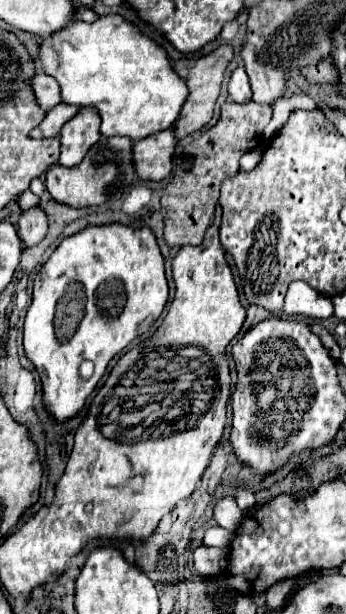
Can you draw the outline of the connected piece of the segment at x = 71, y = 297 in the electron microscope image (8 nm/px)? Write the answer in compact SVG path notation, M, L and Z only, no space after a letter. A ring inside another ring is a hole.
M125 224L89 226L75 236L65 238L53 250L35 278L33 302L25 316L25 356L41 378L43 406L55 424L65 424L83 410L109 362L153 326L153 322L161 316L167 298L169 288L165 280L163 256L149 228L135 230ZM83 360L93 360L95 364L95 372L89 380L79 378L79 364Z

